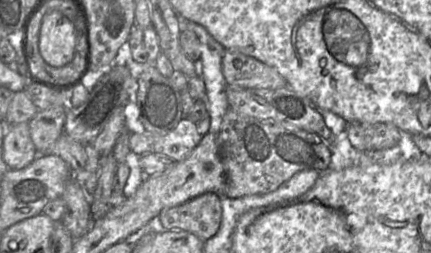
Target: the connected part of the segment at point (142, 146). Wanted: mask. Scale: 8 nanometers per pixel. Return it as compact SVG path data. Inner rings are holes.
M182 118L165 134L154 134L148 131L131 133L129 147L130 151L138 156L163 154L172 161L181 161L200 143L202 137L193 122Z

